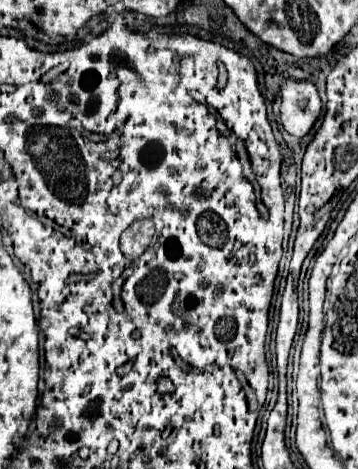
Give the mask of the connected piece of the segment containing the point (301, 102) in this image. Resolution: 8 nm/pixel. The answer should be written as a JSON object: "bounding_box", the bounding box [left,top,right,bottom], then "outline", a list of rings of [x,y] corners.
{"bounding_box":[280,80,322,138],"outline":[[[286,80],[282,84],[280,94],[282,94],[280,122],[284,130],[296,138],[304,138],[316,124],[322,110],[316,86],[312,82]]]}

